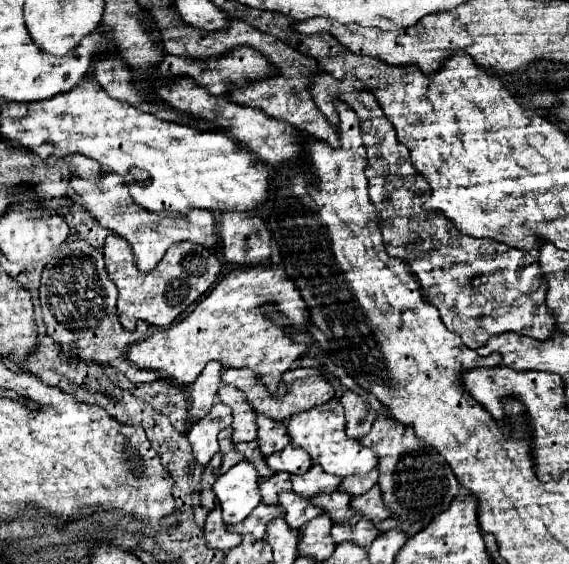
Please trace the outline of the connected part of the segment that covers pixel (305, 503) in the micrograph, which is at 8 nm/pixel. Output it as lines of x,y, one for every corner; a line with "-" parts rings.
293,491
279,493
279,505
285,509
285,521
291,529
301,529
307,521
321,515
321,507
309,503
309,499
295,495

